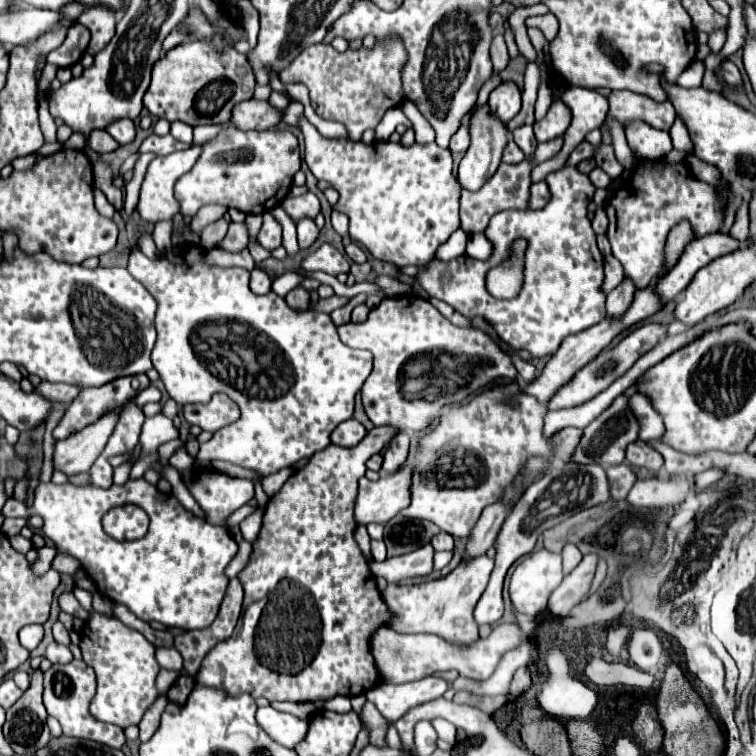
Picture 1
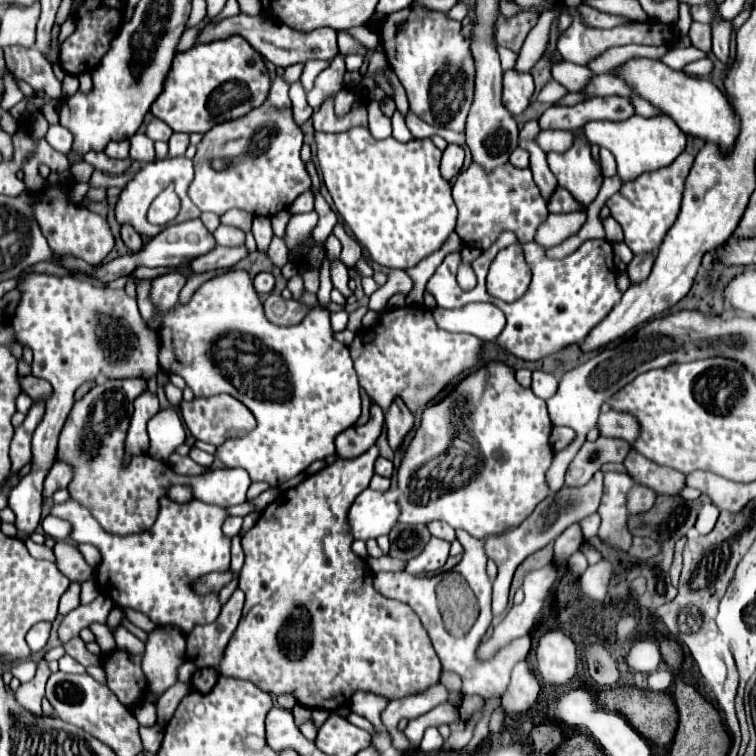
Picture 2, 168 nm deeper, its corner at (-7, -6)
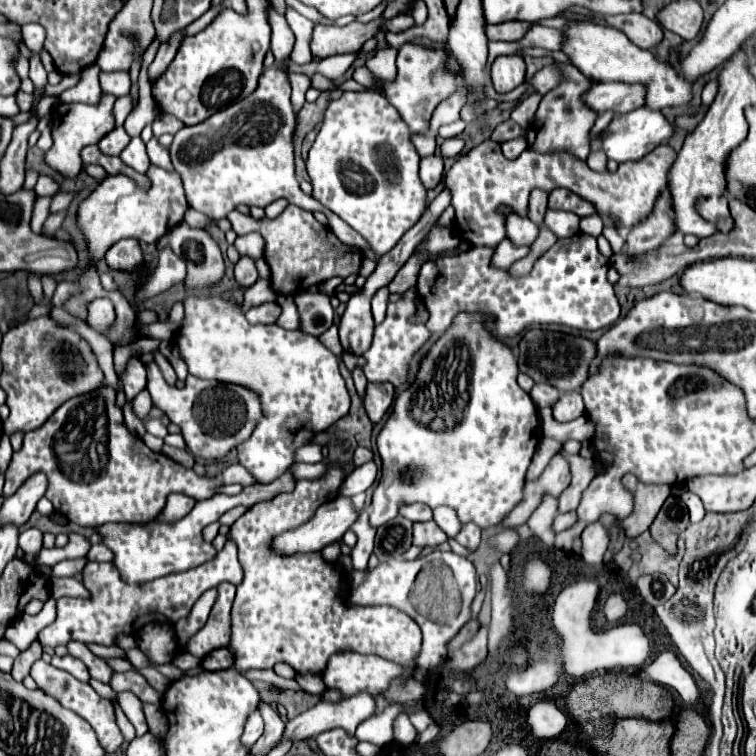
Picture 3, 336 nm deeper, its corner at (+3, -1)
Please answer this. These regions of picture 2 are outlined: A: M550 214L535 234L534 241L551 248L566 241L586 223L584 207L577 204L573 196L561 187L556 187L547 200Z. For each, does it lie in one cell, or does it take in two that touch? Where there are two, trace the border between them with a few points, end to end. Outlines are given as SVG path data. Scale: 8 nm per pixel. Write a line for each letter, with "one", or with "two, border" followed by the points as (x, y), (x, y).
A: two, border (583, 210), (577, 209), (563, 213), (550, 213)

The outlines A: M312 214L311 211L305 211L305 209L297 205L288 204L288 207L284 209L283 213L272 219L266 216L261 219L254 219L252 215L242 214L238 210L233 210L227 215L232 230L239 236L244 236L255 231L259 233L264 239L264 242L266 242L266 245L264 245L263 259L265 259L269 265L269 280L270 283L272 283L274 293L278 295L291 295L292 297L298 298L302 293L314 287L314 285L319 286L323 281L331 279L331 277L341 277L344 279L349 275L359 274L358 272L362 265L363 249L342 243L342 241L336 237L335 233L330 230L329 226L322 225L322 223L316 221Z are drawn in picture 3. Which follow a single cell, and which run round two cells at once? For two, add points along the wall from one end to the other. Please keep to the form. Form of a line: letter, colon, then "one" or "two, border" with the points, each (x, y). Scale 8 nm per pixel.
A: one

